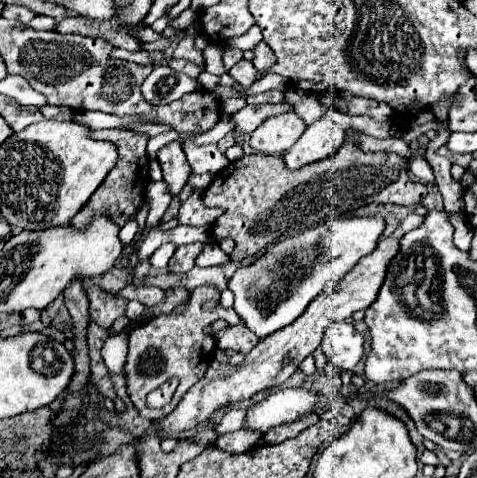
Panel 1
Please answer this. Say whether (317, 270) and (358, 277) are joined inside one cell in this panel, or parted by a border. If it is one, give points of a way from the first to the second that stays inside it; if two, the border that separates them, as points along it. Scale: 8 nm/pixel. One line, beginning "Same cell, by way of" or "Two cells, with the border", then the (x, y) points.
Two cells, with the border (295, 320), (303, 314), (307, 306), (321, 292), (324, 292), (328, 287), (332, 287), (333, 284), (341, 282), (365, 256), (370, 256), (382, 238)

